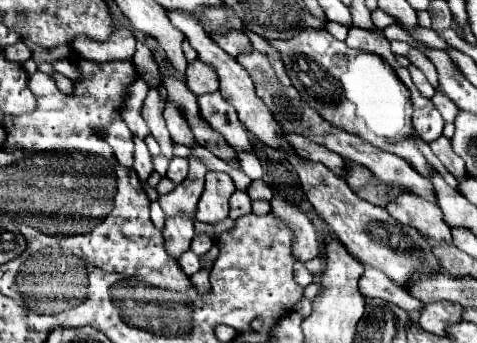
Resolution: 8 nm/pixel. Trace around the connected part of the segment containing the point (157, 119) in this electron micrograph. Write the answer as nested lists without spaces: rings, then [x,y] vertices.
[[[149,89],[147,97],[145,97],[145,103],[143,103],[143,109],[141,109],[141,115],[145,115],[145,121],[151,129],[151,135],[159,141],[161,145],[161,153],[165,153],[165,157],[173,157],[173,151],[171,151],[171,137],[169,137],[169,131],[165,127],[165,119],[163,119],[163,107],[165,103],[161,101],[157,89]]]

